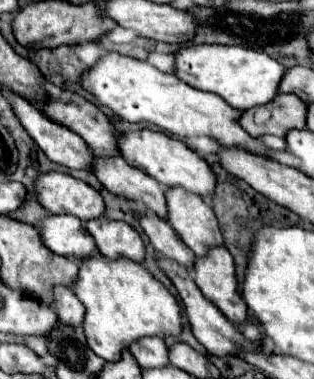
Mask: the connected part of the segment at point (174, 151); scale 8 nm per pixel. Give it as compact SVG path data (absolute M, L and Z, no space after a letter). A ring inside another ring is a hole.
M145 128L145 130L123 134L119 148L121 148L121 156L125 158L127 164L153 176L163 186L179 186L179 188L183 188L191 194L199 194L203 198L211 198L211 194L215 194L215 186L217 186L215 172L203 158L199 158L193 150L189 150L185 146L185 142L179 138L171 138L167 134Z

